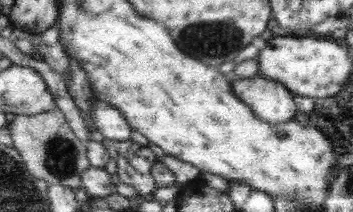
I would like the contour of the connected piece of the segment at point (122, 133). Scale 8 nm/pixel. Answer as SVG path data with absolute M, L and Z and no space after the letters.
M94 98L95 104L91 108L91 117L95 129L104 138L117 141L129 140L131 137L131 126L125 120L121 112L107 102Z

